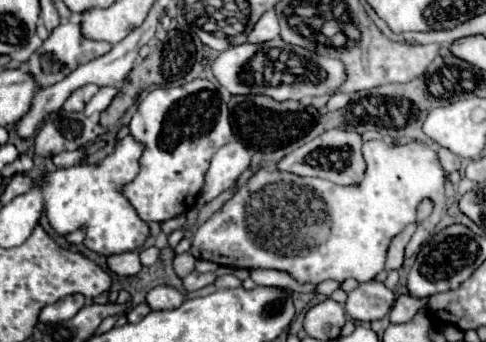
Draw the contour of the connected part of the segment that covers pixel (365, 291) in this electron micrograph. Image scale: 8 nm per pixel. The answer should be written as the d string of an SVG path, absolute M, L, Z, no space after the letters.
M362 282L356 290L348 294L346 300L346 312L360 322L372 322L384 318L396 296L390 288L386 288L382 282Z

